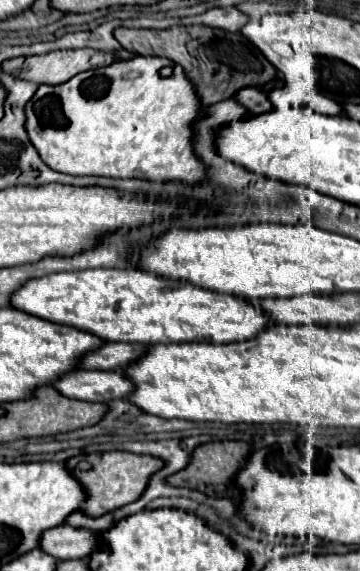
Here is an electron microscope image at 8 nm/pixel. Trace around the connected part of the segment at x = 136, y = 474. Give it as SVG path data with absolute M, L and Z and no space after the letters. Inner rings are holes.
M93 452L93 454L81 454L65 462L71 474L83 484L87 492L87 500L81 506L81 512L89 516L103 516L107 512L113 512L125 504L131 504L139 500L139 496L145 492L149 478L163 468L163 460L155 456L139 456L131 452Z

